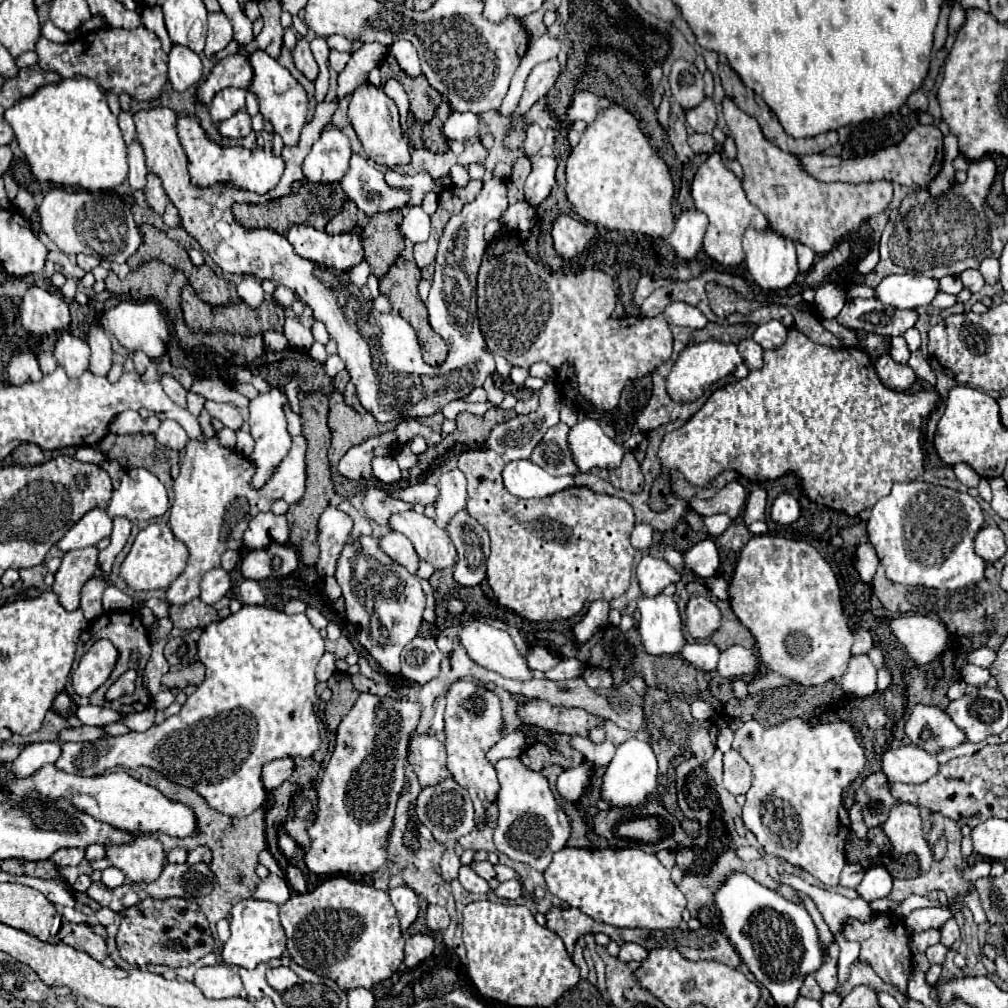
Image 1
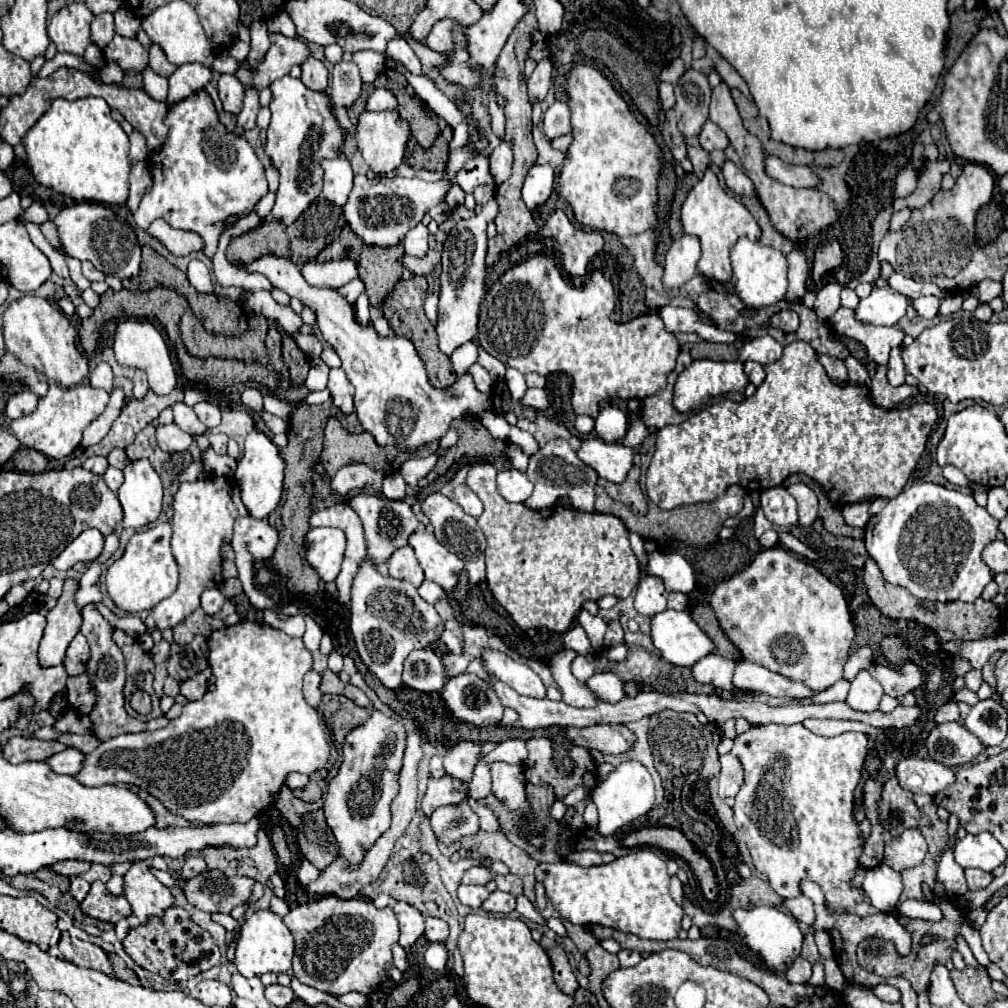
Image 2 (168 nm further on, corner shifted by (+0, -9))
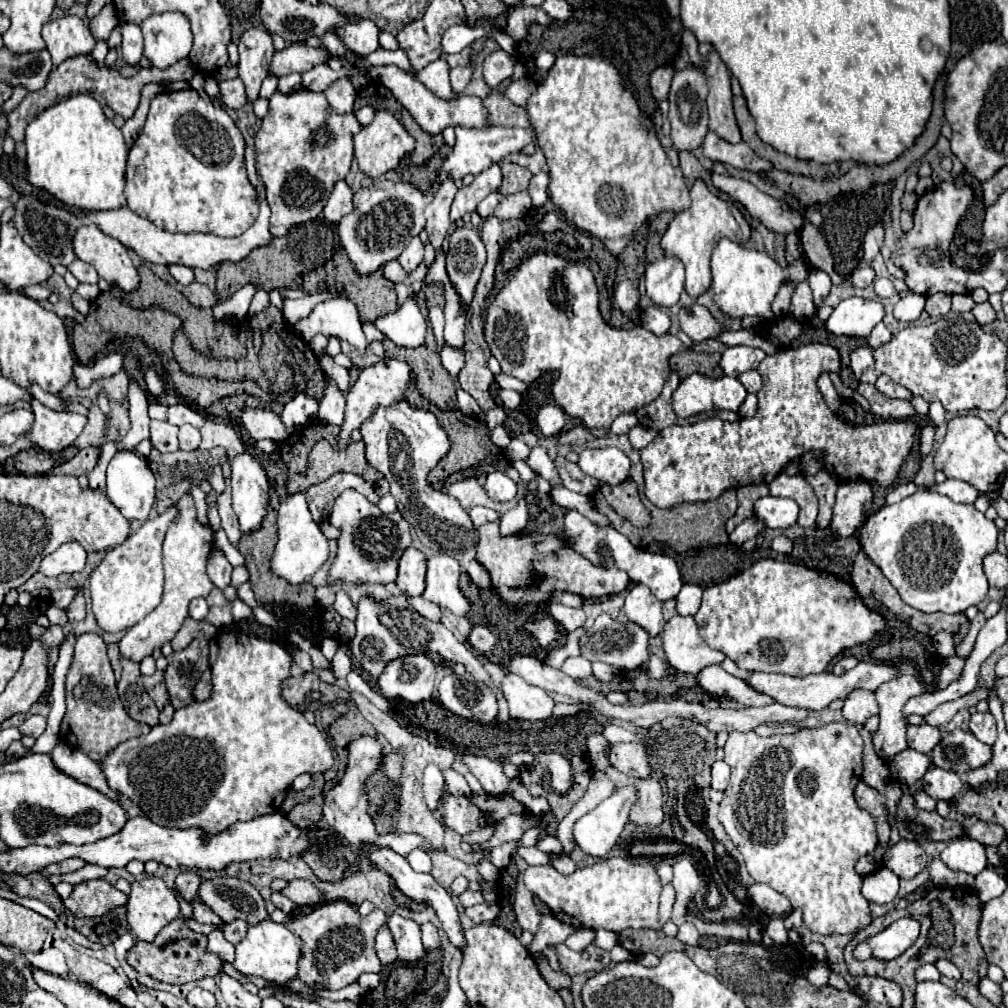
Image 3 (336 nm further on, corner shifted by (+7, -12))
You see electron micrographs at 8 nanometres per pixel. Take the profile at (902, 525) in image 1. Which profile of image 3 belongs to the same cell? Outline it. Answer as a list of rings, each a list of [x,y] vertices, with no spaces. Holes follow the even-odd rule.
[[[918,490],[912,496],[882,506],[862,526],[858,540],[866,556],[882,570],[890,584],[898,590],[900,598],[920,612],[958,614],[968,606],[978,606],[988,594],[988,582],[982,574],[982,560],[996,550],[998,528],[974,504],[956,504],[936,490]]]

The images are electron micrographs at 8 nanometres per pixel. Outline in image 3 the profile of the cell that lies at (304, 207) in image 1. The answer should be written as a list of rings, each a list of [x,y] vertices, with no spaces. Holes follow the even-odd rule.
[[[320,216],[314,222],[306,222],[306,224],[298,224],[298,226],[290,228],[288,234],[282,238],[272,238],[272,242],[266,246],[254,248],[240,262],[220,262],[218,280],[216,280],[218,296],[228,298],[248,282],[258,284],[264,290],[274,290],[274,288],[282,288],[282,286],[298,288],[302,284],[304,272],[318,268],[320,264],[324,264],[324,260],[332,258],[334,236],[336,236],[336,226]]]

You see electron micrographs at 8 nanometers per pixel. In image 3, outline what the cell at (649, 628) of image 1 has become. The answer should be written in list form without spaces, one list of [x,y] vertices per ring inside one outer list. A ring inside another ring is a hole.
[[[674,616],[666,622],[660,632],[662,648],[668,662],[684,674],[696,676],[708,664],[720,664],[724,654],[720,650],[710,648],[694,622],[692,616]]]

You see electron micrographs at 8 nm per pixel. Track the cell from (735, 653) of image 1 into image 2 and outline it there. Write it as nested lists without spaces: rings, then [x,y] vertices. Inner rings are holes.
[[[739,663],[735,667],[733,683],[737,689],[751,691],[751,693],[767,693],[773,697],[793,697],[793,699],[809,699],[817,691],[807,689],[801,681],[791,681],[779,673],[773,673],[755,663]]]

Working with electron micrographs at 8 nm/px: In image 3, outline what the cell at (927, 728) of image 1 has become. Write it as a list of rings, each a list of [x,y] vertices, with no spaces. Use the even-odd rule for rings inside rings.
[[[952,730],[940,744],[934,746],[930,756],[938,768],[966,774],[968,770],[984,766],[992,758],[992,748],[972,736],[972,732]]]

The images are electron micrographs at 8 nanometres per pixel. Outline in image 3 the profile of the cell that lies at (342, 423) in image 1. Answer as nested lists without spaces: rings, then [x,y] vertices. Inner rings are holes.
[[[326,440],[316,442],[308,456],[308,484],[318,484],[336,472],[354,472],[370,484],[376,484],[382,478],[382,474],[368,464],[362,440],[350,442],[344,450],[332,448]]]

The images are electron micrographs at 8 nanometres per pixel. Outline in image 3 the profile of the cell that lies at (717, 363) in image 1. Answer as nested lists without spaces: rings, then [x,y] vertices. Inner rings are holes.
[[[690,374],[672,394],[672,408],[680,418],[714,410],[734,410],[746,398],[746,388],[738,378],[710,378],[706,374]]]

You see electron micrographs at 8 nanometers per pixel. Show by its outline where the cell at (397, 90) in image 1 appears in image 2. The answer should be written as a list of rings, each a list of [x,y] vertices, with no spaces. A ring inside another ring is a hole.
[[[375,89],[367,101],[369,111],[385,111],[385,109],[397,109],[397,99],[387,89]]]

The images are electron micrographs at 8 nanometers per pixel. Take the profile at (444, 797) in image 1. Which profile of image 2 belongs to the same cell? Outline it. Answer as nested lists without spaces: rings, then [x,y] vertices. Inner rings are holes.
[[[467,801],[459,805],[439,807],[437,811],[433,811],[429,821],[435,837],[447,845],[479,831],[479,817],[471,811]]]

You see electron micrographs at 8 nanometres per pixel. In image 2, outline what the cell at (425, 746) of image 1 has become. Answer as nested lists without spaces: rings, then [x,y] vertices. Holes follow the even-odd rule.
[[[445,775],[443,779],[429,779],[427,793],[423,797],[423,811],[429,817],[437,807],[443,805],[459,805],[459,801],[467,799],[467,793],[463,791],[463,785],[459,779],[453,779]]]

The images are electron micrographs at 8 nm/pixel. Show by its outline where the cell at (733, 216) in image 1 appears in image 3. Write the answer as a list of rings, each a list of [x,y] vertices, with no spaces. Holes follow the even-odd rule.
[[[696,180],[690,190],[690,208],[678,212],[670,222],[664,238],[662,248],[666,254],[678,256],[686,266],[686,292],[692,298],[698,298],[712,286],[712,272],[710,272],[710,258],[720,238],[730,238],[734,242],[746,242],[750,236],[750,226],[742,216],[738,220],[732,216],[728,202],[716,198],[702,180]]]

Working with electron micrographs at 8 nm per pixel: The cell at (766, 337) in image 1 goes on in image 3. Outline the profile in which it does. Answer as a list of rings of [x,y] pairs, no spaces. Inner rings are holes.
[[[734,346],[734,348],[726,348],[726,352],[722,354],[722,360],[720,360],[720,366],[722,366],[724,374],[740,376],[746,370],[756,370],[764,358],[766,358],[766,352],[760,348]]]

